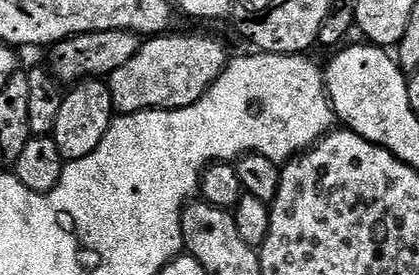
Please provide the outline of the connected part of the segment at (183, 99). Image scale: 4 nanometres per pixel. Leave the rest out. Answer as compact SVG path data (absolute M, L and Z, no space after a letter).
M168 32L166 35L156 35L146 38L136 48L135 54L129 59L129 63L124 63L122 67L117 67L109 75L109 84L113 103L120 114L140 113L146 109L180 109L189 107L213 87L213 83L223 74L227 68L229 52L215 37L206 37L203 33L195 33L190 37L187 33Z

